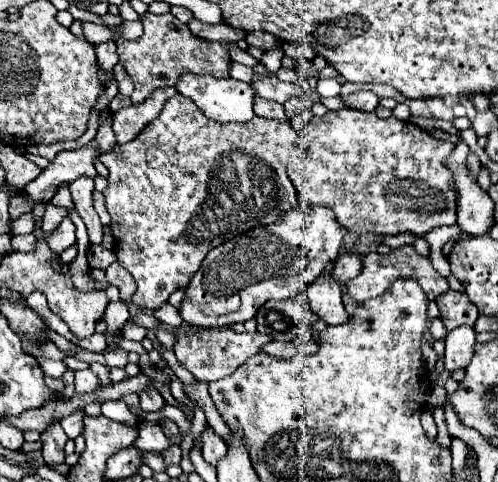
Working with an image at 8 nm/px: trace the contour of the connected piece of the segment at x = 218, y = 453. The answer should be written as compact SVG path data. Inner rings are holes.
M207 426L201 434L201 440L203 440L203 458L209 462L209 464L217 464L217 460L221 460L221 456L225 456L225 442L215 434L215 430L211 426Z

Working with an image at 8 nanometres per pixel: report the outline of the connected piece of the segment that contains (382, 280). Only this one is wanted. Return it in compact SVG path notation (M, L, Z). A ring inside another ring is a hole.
M403 246L403 248L391 250L389 254L377 254L377 252L373 252L373 254L363 256L363 270L361 270L361 274L357 278L349 280L345 284L345 288L347 288L347 294L355 302L363 302L363 300L381 296L389 288L389 284L393 284L393 280L397 280L397 278L413 278L413 280L417 280L419 286L425 290L425 294L427 294L429 300L435 300L439 294L443 294L443 292L449 290L447 280L441 278L435 272L431 260L425 258L425 256L419 256L413 246Z

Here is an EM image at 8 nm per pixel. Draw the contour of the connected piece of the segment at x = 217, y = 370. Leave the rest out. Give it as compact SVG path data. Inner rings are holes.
M177 328L175 332L175 354L179 362L199 380L199 382L215 382L229 374L233 374L247 358L255 356L263 344L271 338L259 332L235 332L233 328L197 328L195 332L187 332Z

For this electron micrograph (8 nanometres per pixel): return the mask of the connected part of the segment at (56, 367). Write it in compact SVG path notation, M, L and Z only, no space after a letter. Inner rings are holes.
M38 358L37 361L40 364L45 375L53 378L60 378L63 373L68 369L65 363L61 360L44 360L43 358Z

